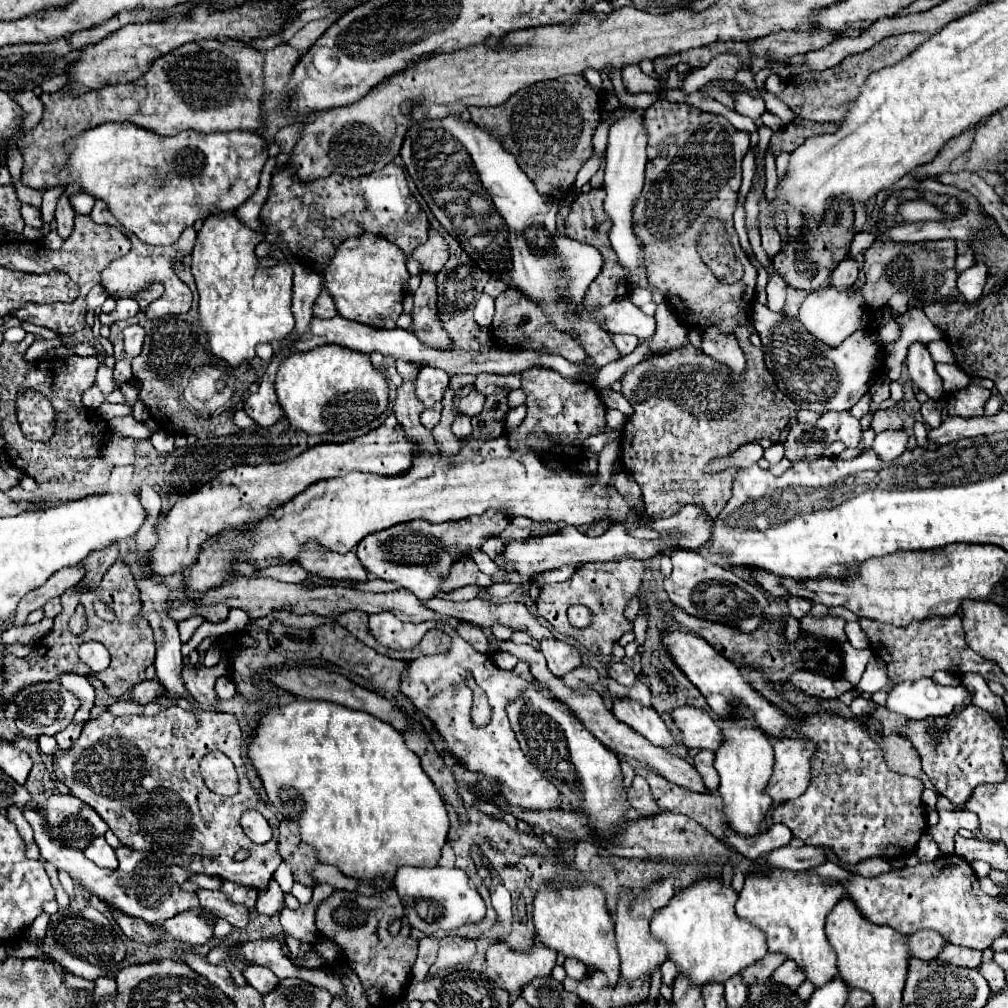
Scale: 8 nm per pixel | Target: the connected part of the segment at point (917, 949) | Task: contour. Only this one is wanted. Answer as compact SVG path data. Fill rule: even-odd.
M919 931L917 935L909 935L909 945L913 957L931 961L941 953L941 947L949 945L949 941L937 931Z

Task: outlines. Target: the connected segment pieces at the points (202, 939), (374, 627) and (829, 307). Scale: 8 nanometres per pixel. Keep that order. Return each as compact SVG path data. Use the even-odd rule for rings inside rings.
M191 909L183 911L181 915L175 915L169 919L169 937L177 943L185 945L205 945L213 939L213 919L207 919L205 909Z
M373 613L369 615L369 629L375 639L387 649L411 649L421 641L425 631L433 627L433 621L423 623L403 623L393 613Z
M829 285L825 289L819 289L819 291L813 291L807 295L807 299L803 301L803 305L799 309L799 321L815 339L819 339L821 343L825 343L829 347L837 347L851 333L855 333L857 329L867 325L865 307L861 307L861 303L865 303L865 301L855 291L855 287L839 289L839 287Z

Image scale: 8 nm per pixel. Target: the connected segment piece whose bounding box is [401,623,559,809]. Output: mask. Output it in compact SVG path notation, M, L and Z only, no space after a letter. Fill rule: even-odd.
M439 623L437 627L441 627L453 637L453 649L445 655L427 655L427 657L409 661L401 679L401 693L407 699L411 699L415 709L421 709L435 723L441 737L449 743L451 755L461 765L499 781L501 795L509 805L521 807L521 809L559 807L559 791L525 759L523 751L519 751L517 737L511 731L511 725L505 713L505 705L521 691L525 691L525 687L531 685L531 681L525 677L517 677L511 671L497 669L487 655L475 651L465 639L459 637L459 633L453 627L447 627L445 623ZM467 673L471 673L475 683L487 693L489 705L493 707L491 723L483 729L477 729L471 725L469 711L473 703L473 691L465 683Z

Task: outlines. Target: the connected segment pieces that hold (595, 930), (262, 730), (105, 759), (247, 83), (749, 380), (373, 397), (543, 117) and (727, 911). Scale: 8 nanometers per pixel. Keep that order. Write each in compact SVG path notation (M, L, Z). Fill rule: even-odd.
M543 885L533 903L533 923L537 941L563 953L565 957L575 957L585 965L603 971L611 985L619 981L621 973L613 917L605 907L605 893L597 885Z
M297 699L289 705L277 705L277 707L263 707L263 711L259 711L261 715L261 721L259 725L253 729L251 733L251 739L249 739L249 761L251 765L255 767L261 783L263 783L263 789L269 797L269 803L273 807L277 807L277 811L289 819L289 821L297 821L299 823L299 835L301 839L315 847L317 849L317 855L319 855L319 861L321 863L331 863L335 867L339 867L345 875L349 877L355 877L361 881L361 887L357 887L359 893L363 895L375 895L377 891L371 887L371 879L375 877L387 877L393 879L395 871L401 867L401 865L421 865L421 867L435 867L439 857L441 857L441 849L443 845L447 843L447 831L449 831L449 815L447 815L447 809L445 809L445 803L441 799L441 795L437 793L433 781L427 777L427 773L421 769L421 761L419 757L407 749L405 741L403 741L403 735L393 729L391 725L387 725L385 721L364 713L363 711L353 711L353 709L347 709L337 703L329 703L329 701L305 701L305 699Z
M167 707L159 715L127 715L115 717L111 713L101 713L97 719L85 723L79 739L69 749L57 749L53 755L55 777L65 783L77 799L89 803L107 823L109 829L119 837L119 841L135 851L165 851L167 861L171 865L179 865L193 873L217 875L221 879L229 879L239 885L255 887L259 891L267 889L269 879L273 877L275 869L283 861L277 851L277 817L267 809L261 797L255 793L247 777L239 777L241 789L233 797L215 795L205 785L203 777L199 775L199 761L209 751L219 749L225 753L237 767L237 771L245 769L245 755L243 755L243 739L241 729L235 715L227 713L209 713L199 707L193 711L183 711L181 707ZM255 809L259 811L273 829L273 839L265 845L255 845L241 829L239 817L241 813ZM239 849L249 849L251 855L245 861L235 861L235 853Z
M203 39L163 55L153 63L149 73L135 81L105 85L83 95L73 95L69 89L49 95L43 93L43 119L35 129L27 131L19 143L19 151L25 159L21 183L33 189L55 187L57 175L53 175L53 171L65 163L65 143L73 135L107 121L147 125L149 131L159 135L177 135L187 129L201 133L233 129L257 133L263 127L263 61L263 55L245 41Z
M751 325L741 327L741 335L737 333L737 339L741 341L741 349L747 361L745 371L741 375L729 371L729 367L725 367L723 363L709 359L705 353L701 353L693 345L685 345L677 351L649 357L643 363L623 373L621 393L635 411L627 419L627 425L623 429L621 459L623 459L625 471L637 481L637 485L643 491L645 513L649 517L655 517L655 519L669 517L669 515L675 515L683 505L695 503L703 507L703 511L711 519L715 519L731 497L731 481L735 471L727 469L719 475L707 475L705 473L707 463L715 457L731 455L741 445L757 441L759 437L767 437L773 443L785 443L789 429L797 423L797 411L799 411L797 403L793 403L787 395L783 395L777 389L773 375L765 367L763 351L759 347L753 347L749 341L751 333L753 333Z
M317 347L305 353L291 353L277 371L275 389L279 403L285 411L285 417L291 421L293 427L309 433L309 435L321 435L321 433L343 433L351 431L353 427L363 427L377 419L387 409L389 399L389 387L387 377L383 371L375 369L371 359L367 355L361 355L361 351L345 351L345 347Z
M565 75L553 81L535 83L523 91L517 91L507 103L497 107L471 107L471 121L483 125L487 131L501 135L503 147L517 157L519 167L527 173L527 177L535 183L537 191L547 197L563 199L569 187L575 183L575 177L583 163L591 157L591 137L601 121L599 107L599 91L593 89L583 75Z
M701 879L701 883L693 883L693 887L685 887L685 891L675 891L671 903L651 919L653 937L667 945L669 959L677 965L679 973L691 977L697 985L711 981L725 983L767 953L765 933L757 931L753 923L737 917L735 897L737 891L731 883L727 885L721 879Z

